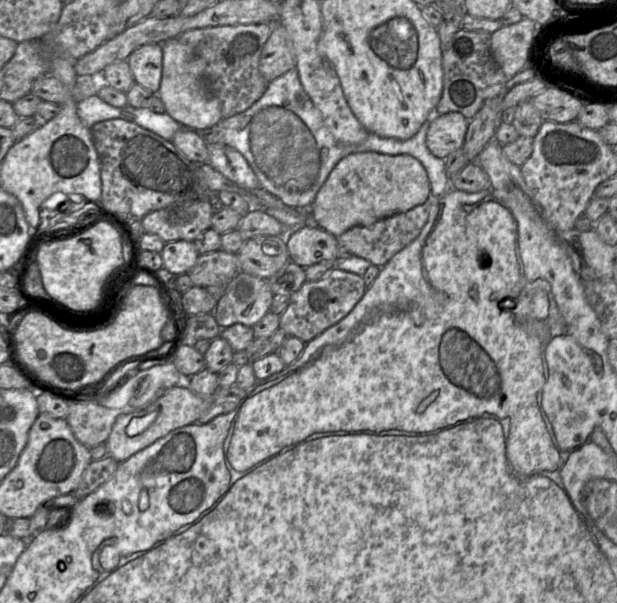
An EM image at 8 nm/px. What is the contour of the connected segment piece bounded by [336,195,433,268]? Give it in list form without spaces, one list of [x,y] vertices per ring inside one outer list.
[[[430,195],[423,204],[406,212],[381,219],[370,226],[354,226],[336,237],[338,245],[347,247],[353,255],[364,258],[381,268],[397,252],[418,237],[428,220],[432,206],[433,197]]]

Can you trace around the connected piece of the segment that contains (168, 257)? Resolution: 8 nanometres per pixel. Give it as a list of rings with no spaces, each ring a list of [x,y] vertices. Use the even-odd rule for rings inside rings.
[[[193,241],[167,242],[161,251],[163,267],[175,275],[187,273],[196,263],[200,253]]]

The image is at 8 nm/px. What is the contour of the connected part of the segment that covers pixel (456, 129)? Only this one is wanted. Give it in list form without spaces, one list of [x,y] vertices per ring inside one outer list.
[[[460,112],[436,116],[429,125],[426,145],[438,158],[445,159],[452,152],[462,149],[469,121]]]

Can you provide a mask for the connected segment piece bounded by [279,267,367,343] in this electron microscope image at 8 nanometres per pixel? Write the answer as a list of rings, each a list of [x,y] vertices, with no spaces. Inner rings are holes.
[[[333,267],[321,279],[305,281],[291,294],[288,307],[280,315],[279,328],[307,343],[348,315],[366,289],[362,276]]]

